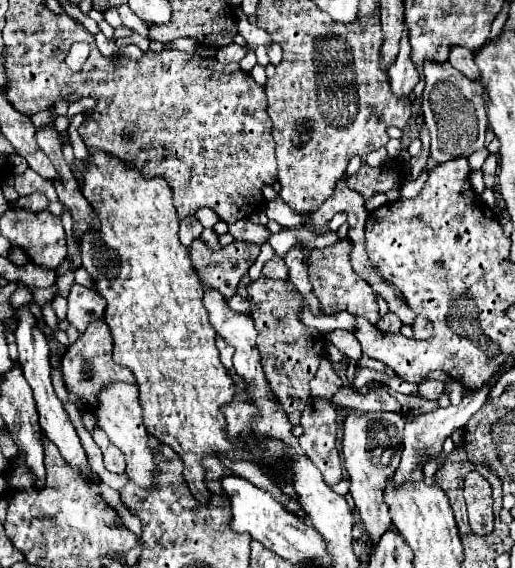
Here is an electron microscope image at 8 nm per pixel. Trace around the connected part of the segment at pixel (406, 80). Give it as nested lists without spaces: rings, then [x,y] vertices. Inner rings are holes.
[[[407,26],[403,28],[399,54],[395,56],[395,62],[391,62],[389,66],[389,80],[391,90],[397,96],[409,96],[415,84],[419,82],[419,70],[415,70],[415,64],[411,62],[411,44],[407,42]]]

